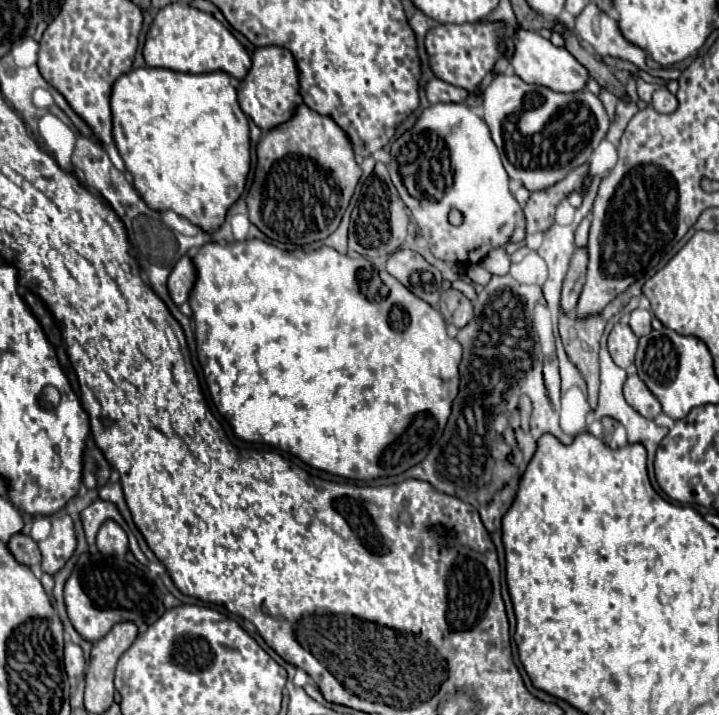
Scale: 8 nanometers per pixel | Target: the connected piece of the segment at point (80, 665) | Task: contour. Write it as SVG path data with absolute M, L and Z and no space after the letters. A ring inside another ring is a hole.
M72 641L66 643L66 649L64 649L64 665L66 665L68 677L78 677L78 675L84 673L86 659L84 659L84 653L82 653L80 645L76 645Z

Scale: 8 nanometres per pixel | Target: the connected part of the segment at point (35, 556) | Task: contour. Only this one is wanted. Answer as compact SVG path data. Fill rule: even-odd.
M16 533L8 543L6 543L8 551L14 555L14 559L22 565L40 565L42 561L42 555L40 555L40 549L38 545L28 537L28 535L22 535L22 533Z

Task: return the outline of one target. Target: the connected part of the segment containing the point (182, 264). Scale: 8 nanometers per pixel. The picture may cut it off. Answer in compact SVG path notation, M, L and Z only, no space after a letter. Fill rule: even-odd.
M184 255L176 267L172 269L170 277L168 277L168 291L170 291L170 297L172 301L180 307L184 301L188 301L190 297L190 291L196 283L196 267L194 267L194 261L190 255Z

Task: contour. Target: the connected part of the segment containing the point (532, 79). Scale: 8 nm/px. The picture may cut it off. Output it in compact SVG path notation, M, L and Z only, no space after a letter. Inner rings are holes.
M516 29L514 33L514 55L510 63L514 67L514 73L522 81L542 85L560 93L582 91L588 79L588 71L570 55L570 51L554 47L548 39L542 39L538 33L526 31L526 29Z

